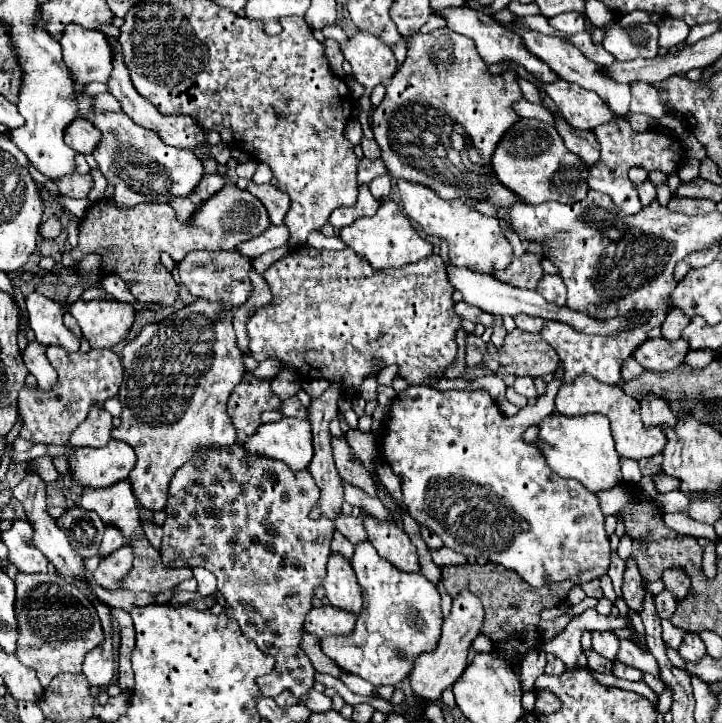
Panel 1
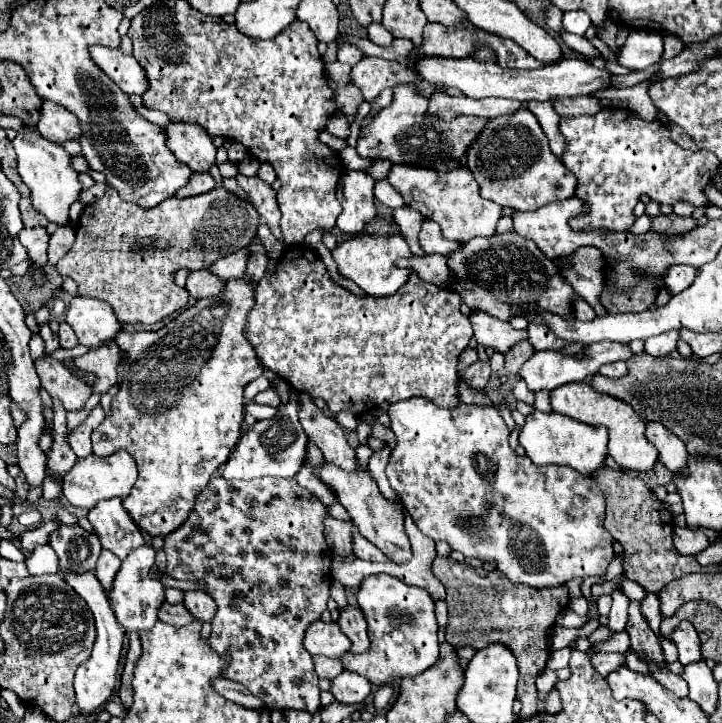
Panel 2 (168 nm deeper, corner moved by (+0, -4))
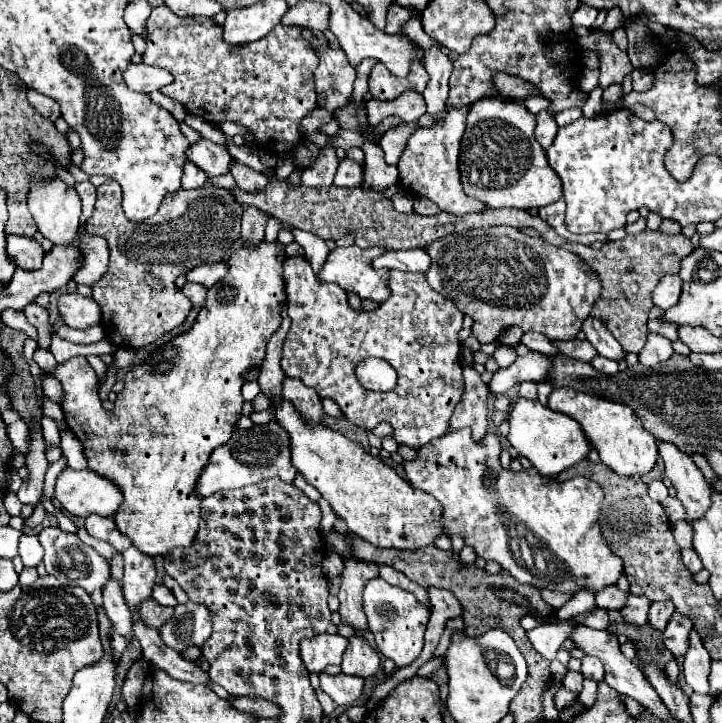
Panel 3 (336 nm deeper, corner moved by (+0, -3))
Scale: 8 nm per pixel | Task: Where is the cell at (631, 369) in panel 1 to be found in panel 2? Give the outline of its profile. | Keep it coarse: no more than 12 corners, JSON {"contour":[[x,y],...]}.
{"contour":[[623,361],[603,365],[599,373],[611,379],[623,377],[627,365]]}

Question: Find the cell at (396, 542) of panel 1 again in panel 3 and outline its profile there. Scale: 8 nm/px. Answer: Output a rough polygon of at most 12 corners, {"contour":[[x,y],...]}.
{"contour":[[287,400],[293,466],[351,534],[399,550],[443,534],[441,504]]}

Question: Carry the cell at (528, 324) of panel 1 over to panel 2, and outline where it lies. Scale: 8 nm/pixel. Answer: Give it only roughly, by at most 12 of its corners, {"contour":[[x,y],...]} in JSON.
{"contour":[[527,325],[535,349],[559,349],[559,337],[541,325]]}

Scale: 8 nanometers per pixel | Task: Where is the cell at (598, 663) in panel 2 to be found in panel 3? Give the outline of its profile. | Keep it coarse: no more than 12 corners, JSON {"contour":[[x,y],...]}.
{"contour":[[581,660],[581,674],[601,682],[605,678],[601,660]]}

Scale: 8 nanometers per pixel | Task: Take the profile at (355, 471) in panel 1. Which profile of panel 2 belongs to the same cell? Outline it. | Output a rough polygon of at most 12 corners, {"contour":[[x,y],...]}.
{"contour":[[299,395],[299,423],[309,441],[349,473],[355,449],[333,417]]}

